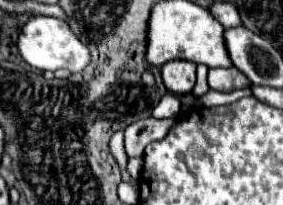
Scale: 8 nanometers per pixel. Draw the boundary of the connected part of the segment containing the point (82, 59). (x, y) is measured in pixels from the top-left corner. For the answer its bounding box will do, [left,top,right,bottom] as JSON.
[18,17,92,73]

